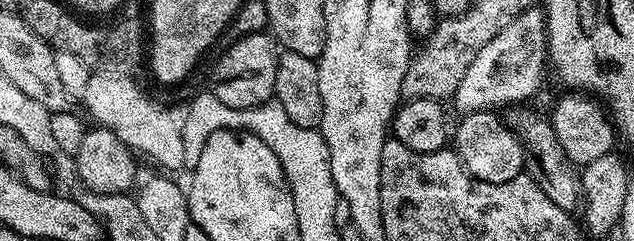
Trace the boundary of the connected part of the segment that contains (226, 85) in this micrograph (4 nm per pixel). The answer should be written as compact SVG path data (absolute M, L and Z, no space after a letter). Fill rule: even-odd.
M261 32L239 38L227 47L229 50L210 70L210 90L222 104L230 104L235 110L245 110L260 102L267 102L276 93L278 60L282 50L271 33Z

